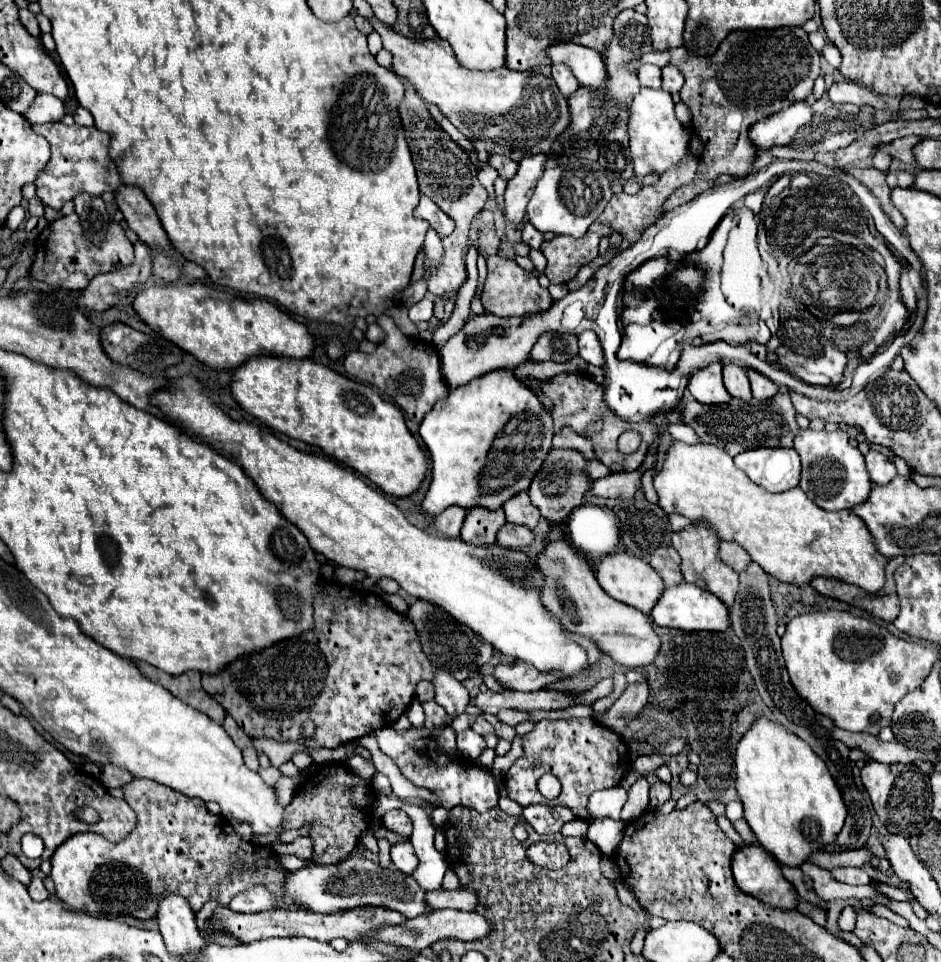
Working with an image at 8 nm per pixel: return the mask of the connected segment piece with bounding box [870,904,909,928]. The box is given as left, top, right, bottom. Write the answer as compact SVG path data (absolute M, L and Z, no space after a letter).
M875 904L870 911L874 913L877 916L884 917L891 922L894 922L895 924L898 924L899 926L902 926L904 928L908 927L908 921L905 918L902 918L902 916L893 913L890 909L885 907L881 904Z

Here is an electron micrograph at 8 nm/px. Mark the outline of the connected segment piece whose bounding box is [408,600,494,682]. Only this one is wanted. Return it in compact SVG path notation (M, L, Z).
M416 600L408 610L408 618L412 618L422 650L430 658L430 662L434 666L440 666L442 670L448 670L460 682L494 656L494 646L490 642L486 644L482 642L482 638L476 638L476 634L472 634L468 626L460 626L460 622L456 622L450 614L446 614L444 610L440 610L440 606L432 602Z

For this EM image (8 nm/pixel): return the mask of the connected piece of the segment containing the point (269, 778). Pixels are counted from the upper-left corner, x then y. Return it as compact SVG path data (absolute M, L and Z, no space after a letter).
M270 766L270 768L260 768L258 774L260 774L260 778L262 778L268 786L274 786L274 784L280 780L280 770L274 768L274 766Z

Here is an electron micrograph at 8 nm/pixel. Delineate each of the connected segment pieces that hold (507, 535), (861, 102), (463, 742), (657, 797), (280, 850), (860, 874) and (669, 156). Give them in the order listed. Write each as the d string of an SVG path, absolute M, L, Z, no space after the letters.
M506 522L496 536L496 542L504 548L524 548L524 546L530 546L532 540L534 540L534 534L530 528L520 524L510 524L510 522Z
M836 80L830 88L828 88L828 96L834 104L856 104L856 106L872 106L872 108L884 108L884 100L880 96L876 96L874 92L870 92L868 88L856 84L856 82L842 82Z
M466 730L466 732L460 732L460 734L458 734L458 752L460 752L464 758L478 760L480 754L484 752L484 748L486 748L484 736L476 734L474 730Z
M654 782L650 786L650 806L662 806L666 800L670 800L670 786L666 782Z
M298 836L292 844L282 844L282 842L274 844L272 850L276 854L294 854L294 856L298 856L298 858L308 862L312 858L312 840L306 838L306 836Z
M836 868L836 872L832 872L832 878L844 884L868 884L870 878L862 868Z
M652 88L640 90L640 94L634 98L630 106L628 134L630 134L630 152L632 152L636 176L664 174L670 168L676 168L690 150L688 136L684 134L684 126L674 114L672 96L664 90L652 90Z

